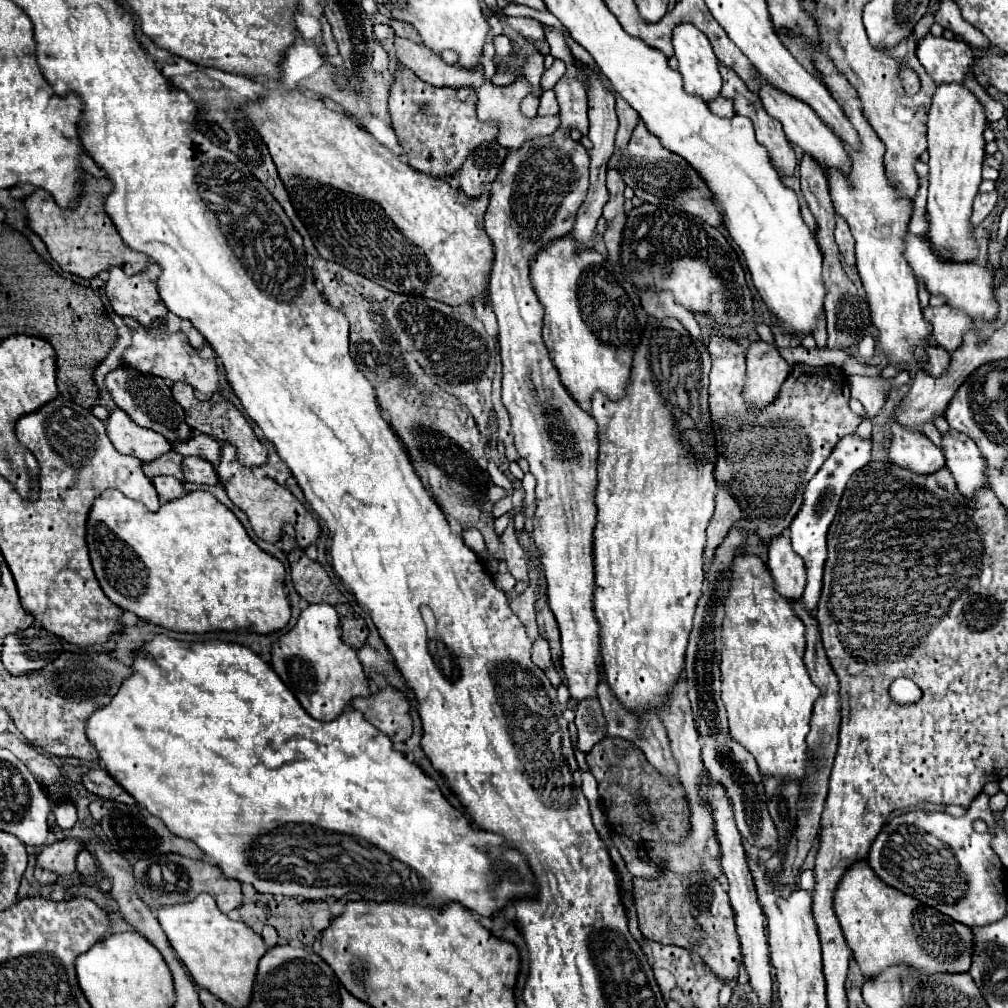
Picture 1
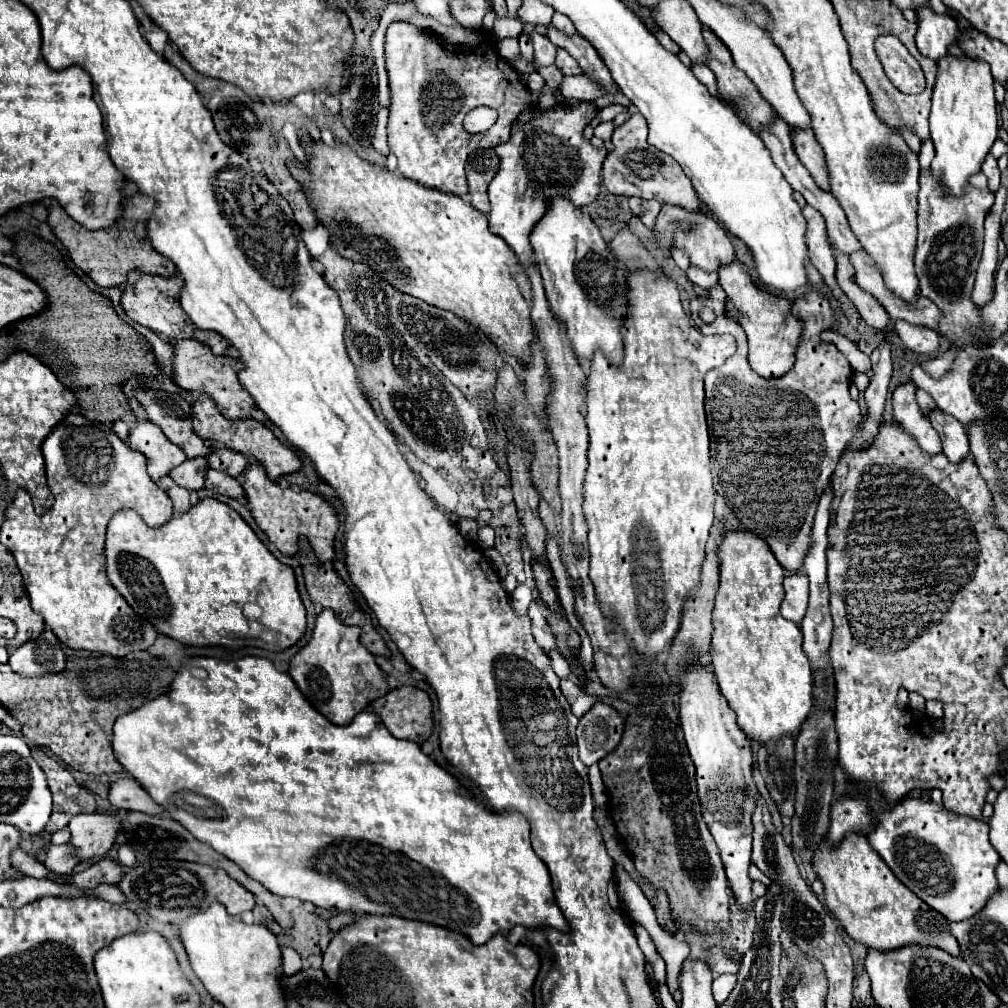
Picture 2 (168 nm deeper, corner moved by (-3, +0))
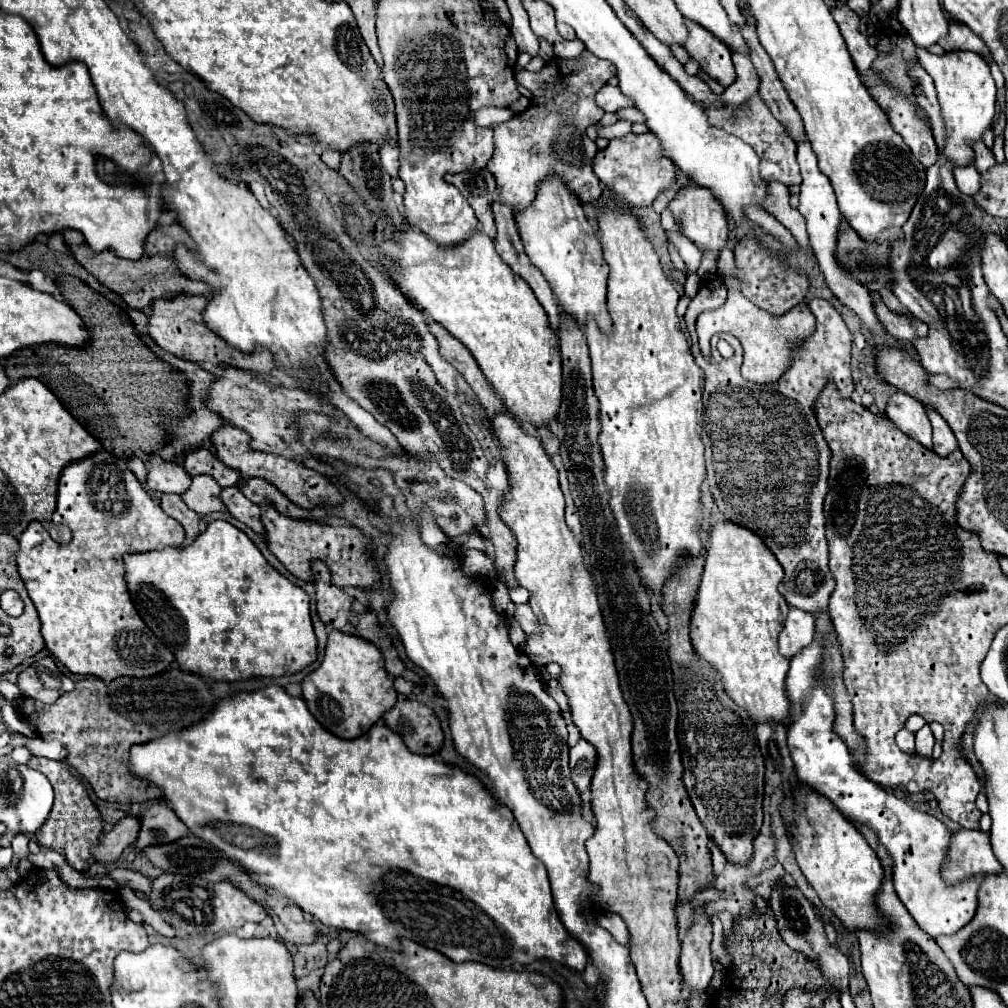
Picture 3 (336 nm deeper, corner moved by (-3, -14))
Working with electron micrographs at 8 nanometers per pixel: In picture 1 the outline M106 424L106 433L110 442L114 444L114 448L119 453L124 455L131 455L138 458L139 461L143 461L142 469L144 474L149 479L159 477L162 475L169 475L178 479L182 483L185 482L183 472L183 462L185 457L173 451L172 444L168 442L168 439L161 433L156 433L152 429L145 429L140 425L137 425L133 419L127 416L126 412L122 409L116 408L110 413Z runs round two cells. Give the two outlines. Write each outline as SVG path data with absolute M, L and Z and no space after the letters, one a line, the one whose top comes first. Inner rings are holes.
M114 409L105 424L108 438L116 451L138 458L143 464L151 464L173 450L166 437L137 425L122 409Z
M172 450L172 452L165 453L165 456L159 457L158 460L152 461L151 464L143 464L142 469L146 477L149 477L151 480L154 477L169 475L184 483L184 459L183 455Z

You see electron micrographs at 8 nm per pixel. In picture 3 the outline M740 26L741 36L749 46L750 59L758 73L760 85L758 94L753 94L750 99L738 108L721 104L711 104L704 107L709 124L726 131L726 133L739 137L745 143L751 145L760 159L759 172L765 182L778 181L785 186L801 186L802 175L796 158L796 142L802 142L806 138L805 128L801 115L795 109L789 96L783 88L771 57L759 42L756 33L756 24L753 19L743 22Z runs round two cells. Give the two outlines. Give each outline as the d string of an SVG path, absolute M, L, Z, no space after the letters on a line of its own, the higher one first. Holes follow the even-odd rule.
M753 19L743 22L740 26L741 36L749 46L750 59L758 73L760 85L758 95L768 105L774 119L786 127L786 132L794 142L802 142L806 138L805 128L801 115L795 109L789 96L783 88L771 57L759 42L756 33L756 24Z
M753 94L750 99L738 108L721 104L711 104L704 107L709 124L726 131L726 133L739 137L745 143L751 145L760 159L759 172L765 182L778 181L785 186L801 186L802 175L796 158L796 142L786 132L786 127L774 119L768 105L758 94Z

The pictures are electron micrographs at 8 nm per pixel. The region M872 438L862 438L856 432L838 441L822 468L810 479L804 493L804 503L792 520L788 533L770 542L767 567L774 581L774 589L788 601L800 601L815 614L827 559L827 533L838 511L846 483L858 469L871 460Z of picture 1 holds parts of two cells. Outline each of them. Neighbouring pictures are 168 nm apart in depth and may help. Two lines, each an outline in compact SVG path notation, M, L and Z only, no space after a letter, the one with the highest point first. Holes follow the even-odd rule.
M856 432L842 437L838 441L829 457L826 458L822 468L815 477L810 479L804 493L804 503L792 520L788 534L792 550L798 554L806 566L807 582L802 595L802 604L810 613L815 614L821 589L823 586L823 573L827 559L827 533L834 516L838 511L840 499L844 494L846 483L858 469L862 469L871 460L872 438L862 438Z
M788 533L770 542L767 567L774 581L774 589L788 601L800 601L807 582L803 559L792 550Z

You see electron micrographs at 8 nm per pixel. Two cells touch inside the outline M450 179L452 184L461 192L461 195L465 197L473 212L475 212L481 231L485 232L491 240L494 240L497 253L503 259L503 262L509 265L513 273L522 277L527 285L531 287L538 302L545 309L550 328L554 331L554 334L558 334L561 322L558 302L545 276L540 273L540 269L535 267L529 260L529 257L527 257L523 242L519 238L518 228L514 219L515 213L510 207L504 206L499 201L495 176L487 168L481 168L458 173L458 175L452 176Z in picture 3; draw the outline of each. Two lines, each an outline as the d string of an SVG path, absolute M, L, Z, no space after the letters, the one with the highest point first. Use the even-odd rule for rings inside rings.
M481 168L458 173L450 179L475 212L481 231L495 240L497 230L492 210L492 195L497 188L495 176L487 168Z
M498 188L494 190L492 198L492 210L497 230L494 244L497 253L501 259L503 259L503 262L511 267L513 273L519 275L519 277L522 277L527 285L531 287L533 294L537 297L538 302L543 306L543 309L545 309L546 316L549 319L550 328L554 331L554 334L558 334L560 331L561 322L560 312L558 310L558 302L553 291L551 290L551 286L547 282L547 279L545 279L545 276L540 273L540 269L535 267L535 265L531 263L531 260L529 260L529 257L527 257L523 242L521 242L521 238L519 238L518 228L514 219L515 213L510 207L504 206L502 202L499 201Z

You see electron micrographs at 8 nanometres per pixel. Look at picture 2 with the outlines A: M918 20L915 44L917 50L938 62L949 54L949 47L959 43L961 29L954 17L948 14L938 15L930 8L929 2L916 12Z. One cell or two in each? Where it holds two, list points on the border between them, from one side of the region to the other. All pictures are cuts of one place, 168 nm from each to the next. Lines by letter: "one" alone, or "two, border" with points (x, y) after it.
A: one

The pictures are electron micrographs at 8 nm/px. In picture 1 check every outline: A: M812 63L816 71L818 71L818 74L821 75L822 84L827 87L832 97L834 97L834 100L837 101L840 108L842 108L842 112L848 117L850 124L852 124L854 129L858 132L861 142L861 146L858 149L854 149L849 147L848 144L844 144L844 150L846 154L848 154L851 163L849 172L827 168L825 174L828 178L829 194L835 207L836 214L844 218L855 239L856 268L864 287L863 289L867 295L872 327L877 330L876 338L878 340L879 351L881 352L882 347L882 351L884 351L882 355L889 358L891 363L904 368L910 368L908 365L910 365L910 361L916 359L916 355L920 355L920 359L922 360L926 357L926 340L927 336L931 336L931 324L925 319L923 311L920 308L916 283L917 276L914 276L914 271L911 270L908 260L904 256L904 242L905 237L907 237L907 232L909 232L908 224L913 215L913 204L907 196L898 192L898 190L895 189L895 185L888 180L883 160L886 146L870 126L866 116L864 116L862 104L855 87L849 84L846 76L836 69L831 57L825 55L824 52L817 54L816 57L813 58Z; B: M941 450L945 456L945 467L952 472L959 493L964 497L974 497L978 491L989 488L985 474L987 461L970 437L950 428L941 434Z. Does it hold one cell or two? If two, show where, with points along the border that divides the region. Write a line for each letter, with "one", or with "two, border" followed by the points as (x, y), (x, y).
A: one
B: one

